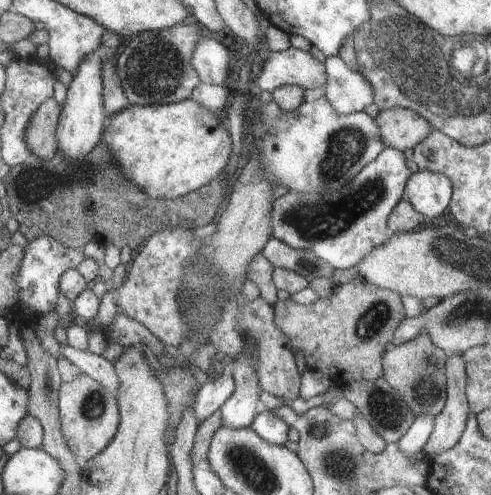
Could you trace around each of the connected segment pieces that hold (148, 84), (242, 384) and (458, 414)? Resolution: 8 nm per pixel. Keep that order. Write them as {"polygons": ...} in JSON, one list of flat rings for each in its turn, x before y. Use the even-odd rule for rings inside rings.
{"polygons":[[[191,20,179,25,135,34,120,49,117,69,122,88,132,105,163,105,190,99,202,79,194,65,195,46,203,33,202,23]],[[244,354,231,362,235,394,228,398,221,409,222,428,248,428,255,421,261,409,259,376,256,374,256,360]],[[460,355,447,358,447,405,442,413,434,418,434,429,428,442,421,451,424,456,434,456,454,448,467,426,470,404,466,390,468,376,466,360]]]}

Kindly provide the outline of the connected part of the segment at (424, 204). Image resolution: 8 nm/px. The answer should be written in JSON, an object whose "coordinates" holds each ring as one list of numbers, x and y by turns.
{"coordinates":[[432,171,411,174,403,199,407,199,416,211,428,218,438,218,450,208,454,197,454,184,447,175]]}

